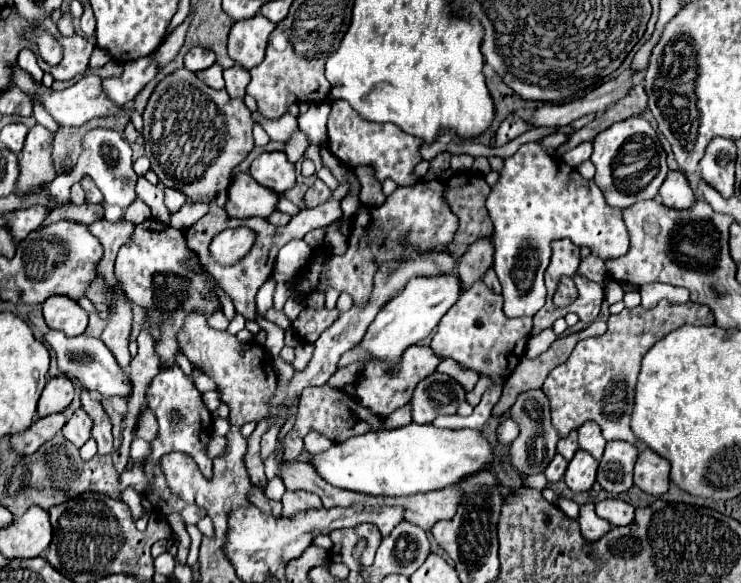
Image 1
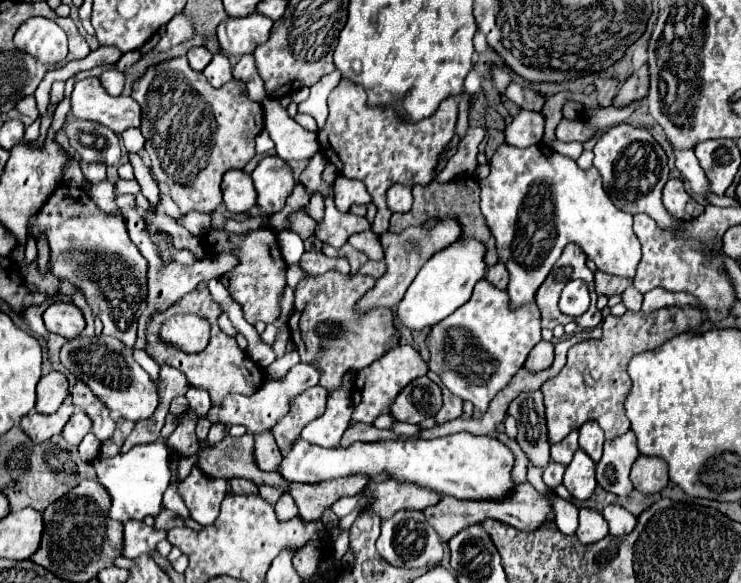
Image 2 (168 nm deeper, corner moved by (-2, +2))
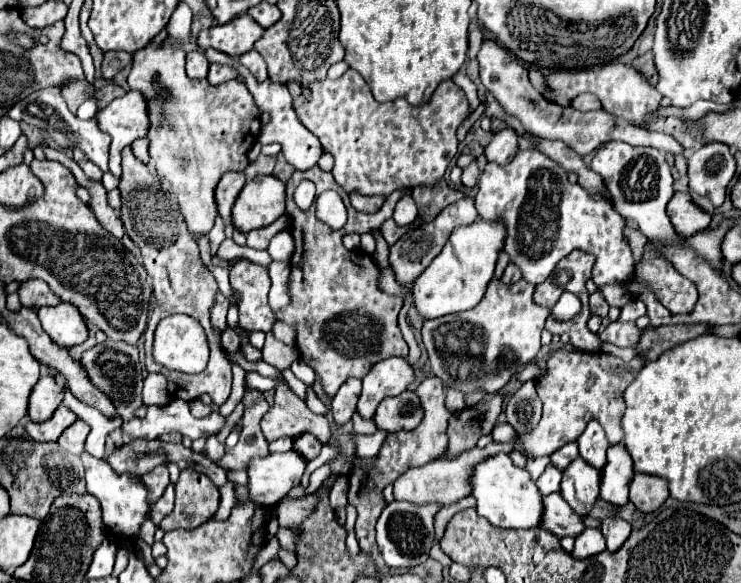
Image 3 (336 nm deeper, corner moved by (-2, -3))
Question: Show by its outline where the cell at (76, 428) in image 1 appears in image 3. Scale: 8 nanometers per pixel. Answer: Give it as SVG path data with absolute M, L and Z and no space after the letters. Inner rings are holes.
M77 419L73 425L69 425L69 427L61 433L59 445L61 445L65 451L73 453L73 455L81 455L87 433L89 433L89 425L87 425L85 421Z

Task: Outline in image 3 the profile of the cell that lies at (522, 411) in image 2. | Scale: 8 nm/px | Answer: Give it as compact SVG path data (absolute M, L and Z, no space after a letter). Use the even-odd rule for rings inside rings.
M527 381L521 385L519 391L515 391L507 405L505 405L507 423L521 435L531 433L533 427L537 427L541 419L541 401L535 391L535 383Z

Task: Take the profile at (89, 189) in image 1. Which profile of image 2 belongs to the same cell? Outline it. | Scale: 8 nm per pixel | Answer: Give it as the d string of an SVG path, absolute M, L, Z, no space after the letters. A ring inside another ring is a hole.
M81 162L81 172L89 180L89 184L99 184L99 182L105 180L105 164Z

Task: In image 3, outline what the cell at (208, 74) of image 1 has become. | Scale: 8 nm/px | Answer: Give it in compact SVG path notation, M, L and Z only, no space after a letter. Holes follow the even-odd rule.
M211 65L209 67L209 75L207 75L207 81L211 85L221 85L221 83L227 83L231 79L237 79L237 71L231 69L231 67L223 67L223 65Z

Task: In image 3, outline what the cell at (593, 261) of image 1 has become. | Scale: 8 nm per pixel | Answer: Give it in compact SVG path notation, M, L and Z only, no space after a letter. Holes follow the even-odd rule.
M597 289L591 297L589 297L589 303L591 303L591 313L593 315L599 315L599 317L607 317L607 311L609 311L609 305L603 297L603 293Z

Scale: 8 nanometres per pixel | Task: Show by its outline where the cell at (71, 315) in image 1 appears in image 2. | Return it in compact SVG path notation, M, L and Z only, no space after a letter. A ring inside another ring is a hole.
M55 302L43 312L45 328L53 334L59 334L67 340L77 338L85 328L83 312L75 304L67 302Z

